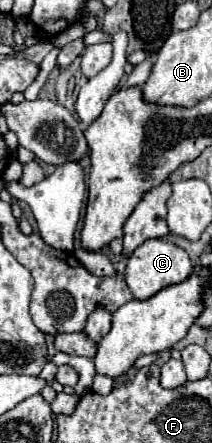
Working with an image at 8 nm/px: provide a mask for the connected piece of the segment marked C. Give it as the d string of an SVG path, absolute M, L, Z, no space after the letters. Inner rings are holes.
M147 239L127 259L125 281L137 299L149 299L153 293L161 291L163 287L185 281L191 273L193 273L193 263L191 263L189 255L185 253L185 249L181 249L175 243L169 243L165 239Z

